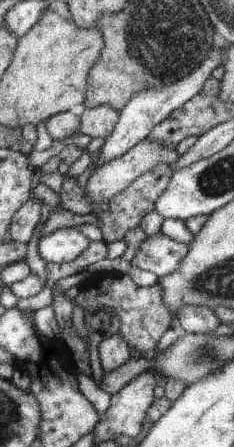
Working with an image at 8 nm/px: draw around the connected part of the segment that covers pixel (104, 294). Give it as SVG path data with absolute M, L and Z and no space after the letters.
M117 270L94 272L78 285L81 292L72 298L74 306L80 305L87 314L101 306L113 308L121 323L120 335L128 341L130 347L136 348L142 354L156 348L162 334L174 323L168 305L160 300L157 287L141 287L128 274Z

